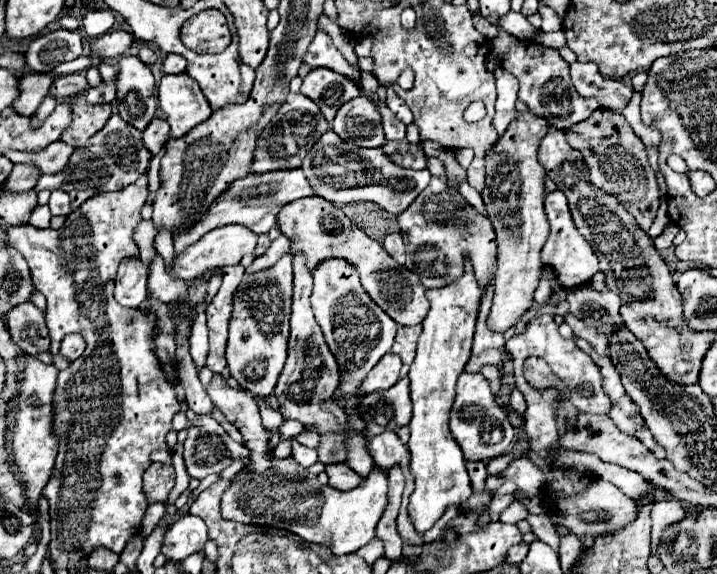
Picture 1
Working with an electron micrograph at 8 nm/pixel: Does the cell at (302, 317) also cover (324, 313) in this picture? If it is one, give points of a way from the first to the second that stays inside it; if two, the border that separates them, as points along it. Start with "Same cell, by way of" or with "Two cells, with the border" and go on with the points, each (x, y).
Two cells, with the border (312, 273), (314, 278), (314, 286), (310, 297), (312, 311), (338, 366)

